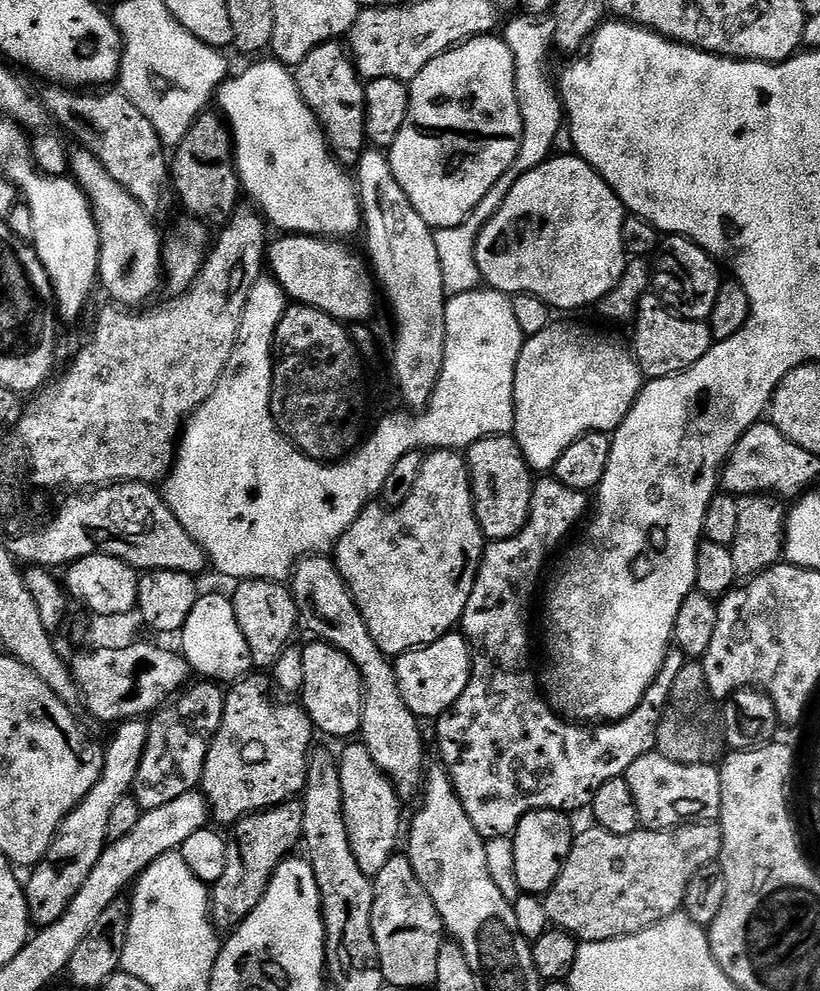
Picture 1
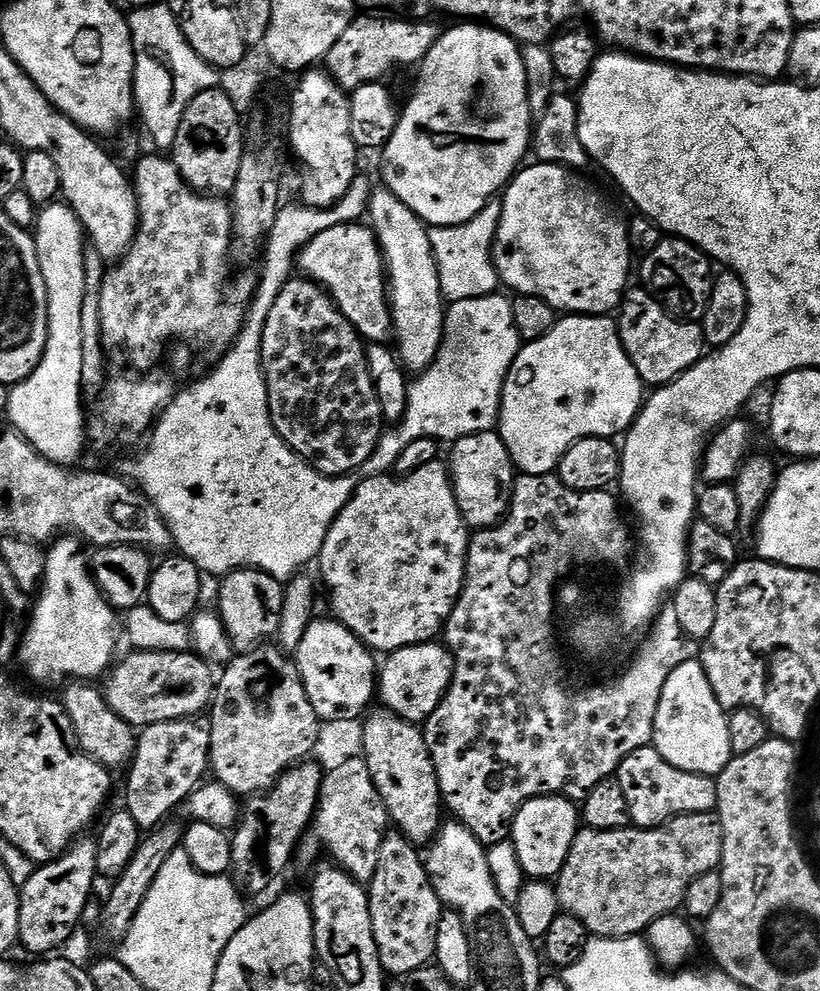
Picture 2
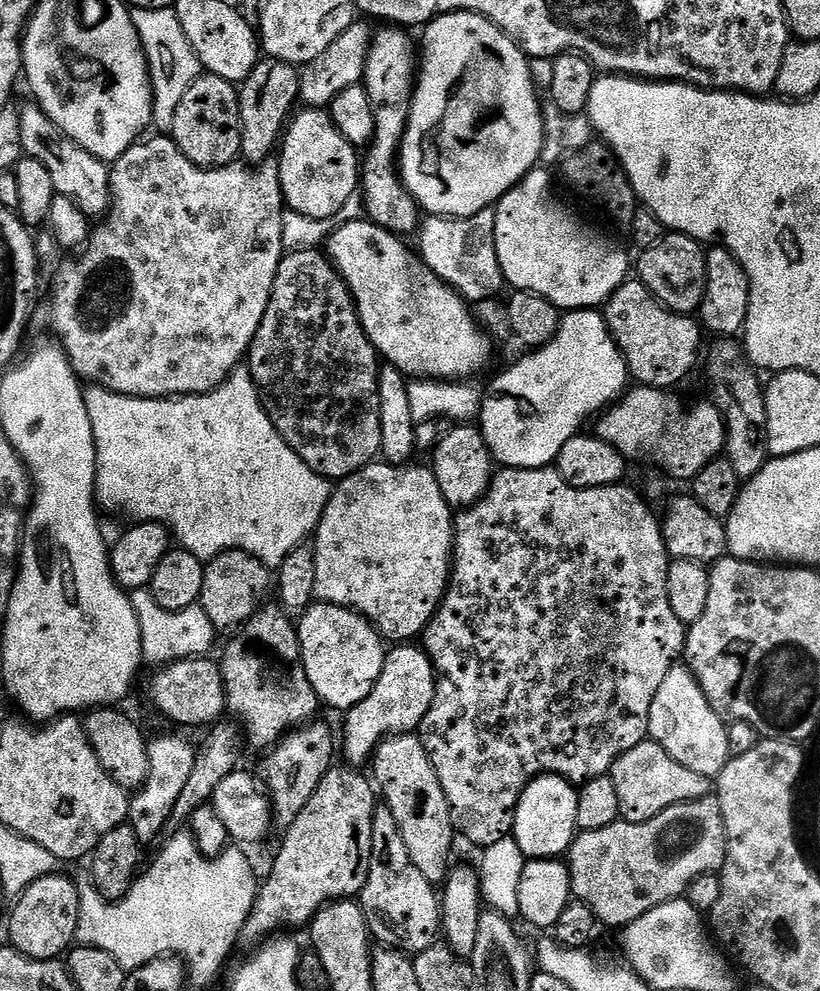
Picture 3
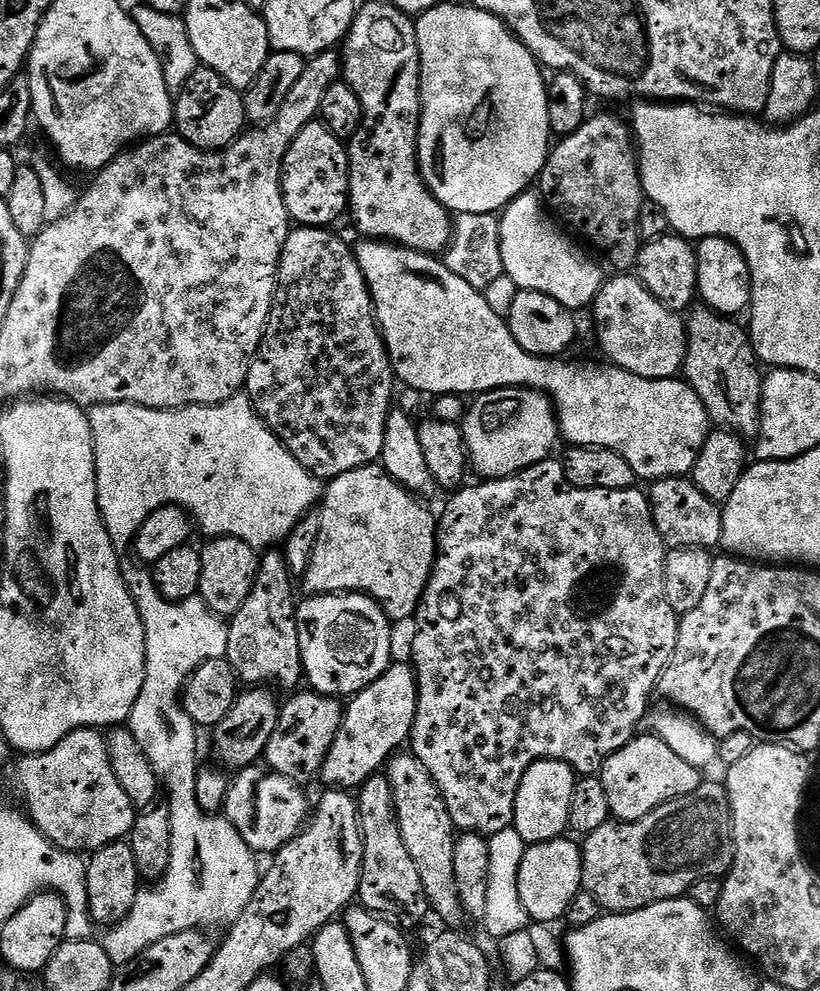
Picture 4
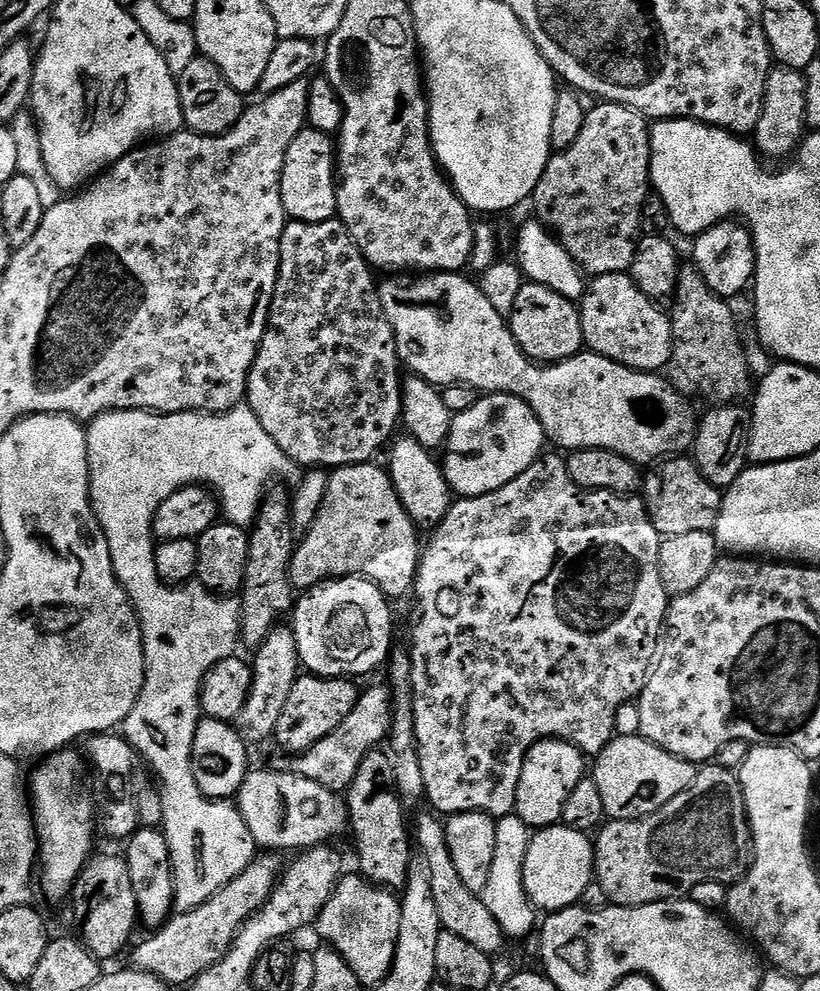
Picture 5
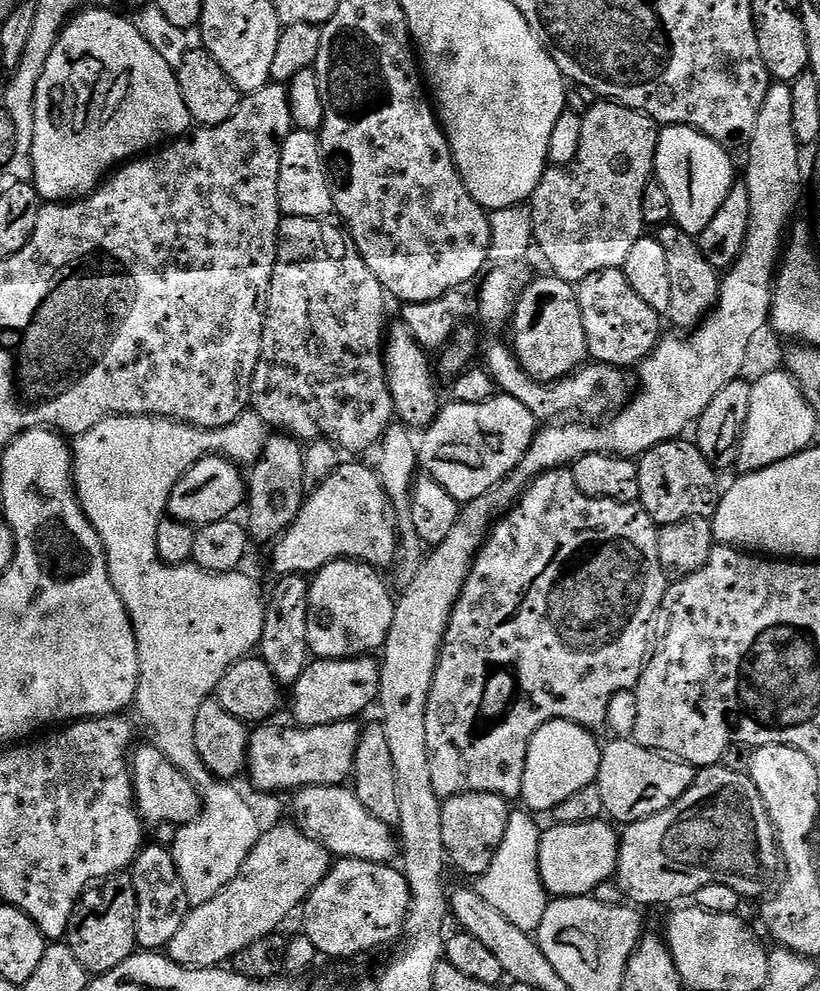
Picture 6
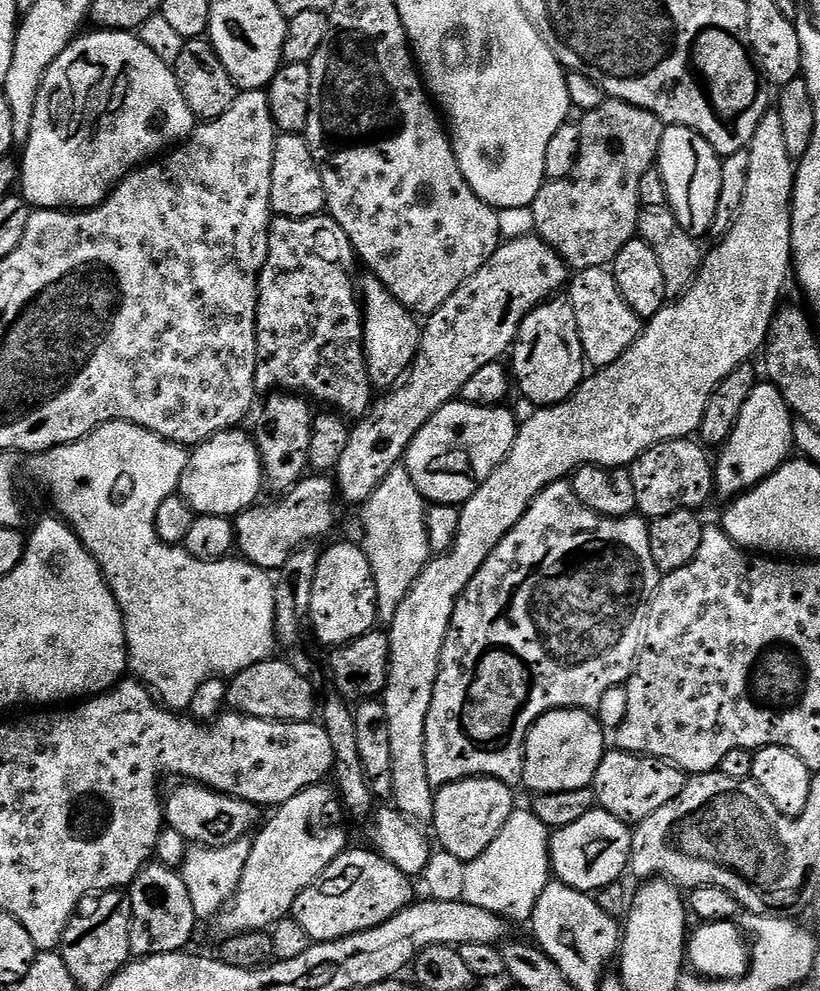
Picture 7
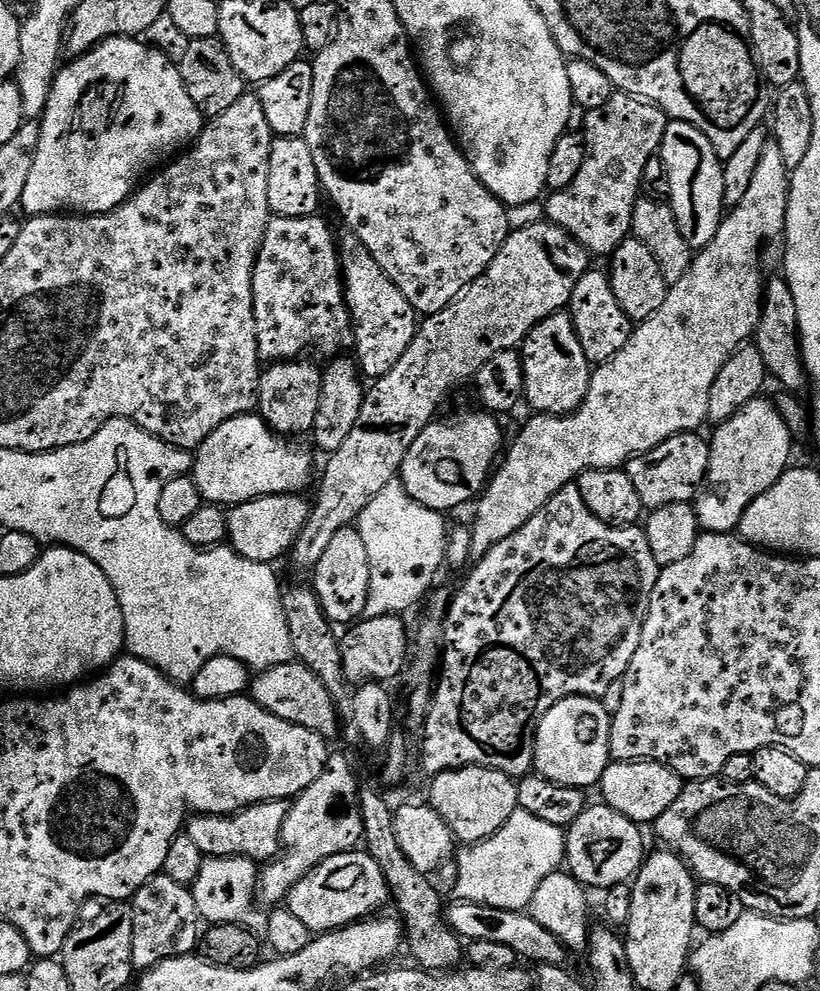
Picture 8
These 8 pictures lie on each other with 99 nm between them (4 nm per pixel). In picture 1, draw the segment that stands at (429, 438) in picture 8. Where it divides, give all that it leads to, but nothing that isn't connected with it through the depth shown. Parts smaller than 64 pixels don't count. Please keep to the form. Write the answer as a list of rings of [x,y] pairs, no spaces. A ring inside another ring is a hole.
[[[549,323],[546,330],[542,330],[542,334],[534,334],[527,337],[520,351],[518,358],[518,366],[516,367],[516,377],[514,378],[514,426],[511,435],[516,437],[518,446],[522,450],[522,454],[526,458],[528,467],[536,474],[551,473],[553,466],[558,462],[558,458],[562,458],[562,450],[566,450],[566,446],[570,446],[578,438],[582,438],[588,432],[606,432],[615,433],[620,424],[626,418],[626,414],[634,406],[634,402],[640,397],[640,389],[642,387],[642,373],[640,367],[636,365],[636,357],[632,355],[627,347],[624,348],[620,344],[615,344],[608,336],[599,336],[596,332],[591,332],[588,328],[583,328],[580,324],[556,324]]]

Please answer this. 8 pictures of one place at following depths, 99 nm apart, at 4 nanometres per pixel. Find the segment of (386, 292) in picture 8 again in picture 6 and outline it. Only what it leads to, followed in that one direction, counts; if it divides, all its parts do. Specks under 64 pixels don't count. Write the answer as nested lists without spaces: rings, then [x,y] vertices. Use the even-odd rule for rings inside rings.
[[[403,322],[389,327],[384,345],[384,374],[388,378],[388,389],[392,395],[392,407],[399,423],[412,430],[423,430],[436,421],[442,407],[442,399],[436,393],[436,384],[432,381],[434,364],[428,361],[429,353],[410,334]]]

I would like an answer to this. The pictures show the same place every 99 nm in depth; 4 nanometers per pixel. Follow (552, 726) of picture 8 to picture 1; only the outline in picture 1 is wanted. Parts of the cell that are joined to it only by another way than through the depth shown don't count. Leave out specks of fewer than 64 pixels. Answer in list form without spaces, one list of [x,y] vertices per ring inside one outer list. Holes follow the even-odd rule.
[[[534,810],[520,819],[516,831],[512,833],[512,873],[517,889],[529,896],[543,897],[554,886],[558,874],[572,849],[574,831],[573,817],[558,810]]]

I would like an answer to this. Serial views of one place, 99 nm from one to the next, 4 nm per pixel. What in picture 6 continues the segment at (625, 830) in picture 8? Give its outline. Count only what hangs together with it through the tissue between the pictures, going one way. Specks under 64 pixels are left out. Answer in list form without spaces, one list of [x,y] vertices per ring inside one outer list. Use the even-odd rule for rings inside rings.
[[[603,819],[591,820],[578,826],[553,823],[552,829],[549,832],[547,829],[541,835],[538,866],[549,897],[586,896],[602,882],[615,877],[620,853],[620,836],[611,823],[604,823]]]

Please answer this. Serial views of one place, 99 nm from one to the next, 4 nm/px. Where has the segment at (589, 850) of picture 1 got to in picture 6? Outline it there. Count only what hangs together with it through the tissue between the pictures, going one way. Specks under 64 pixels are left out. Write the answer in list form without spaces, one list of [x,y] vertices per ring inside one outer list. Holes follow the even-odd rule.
[[[713,766],[697,771],[690,790],[686,790],[686,794],[678,798],[678,802],[623,829],[614,879],[618,882],[625,901],[633,905],[675,905],[680,902],[675,900],[680,900],[683,896],[695,897],[702,886],[711,884],[730,886],[730,890],[734,890],[741,898],[763,897],[764,884],[771,882],[776,867],[779,869],[781,864],[776,831],[770,822],[766,802],[762,802],[762,794],[758,794],[758,786],[754,786],[751,775],[748,772],[735,772],[722,766]]]

